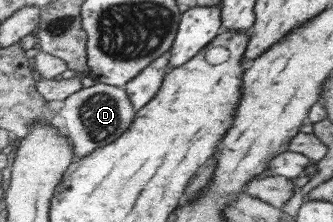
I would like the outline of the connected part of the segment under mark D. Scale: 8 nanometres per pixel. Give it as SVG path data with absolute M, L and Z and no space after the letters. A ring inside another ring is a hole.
M95 83L89 87L81 88L68 95L56 111L63 119L66 136L73 145L73 158L78 159L89 155L93 150L110 144L131 123L134 110L123 88L112 85Z

